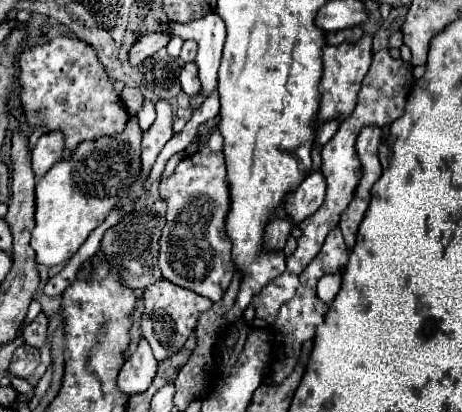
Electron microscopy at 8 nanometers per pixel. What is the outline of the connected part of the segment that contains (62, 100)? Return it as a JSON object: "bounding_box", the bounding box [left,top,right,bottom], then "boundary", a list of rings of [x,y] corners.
{"bounding_box":[19,37,129,155],"boundary":[[[55,37],[45,45],[23,49],[19,55],[19,69],[19,99],[29,127],[41,127],[45,129],[43,133],[61,131],[69,155],[83,141],[95,141],[97,137],[115,135],[125,129],[129,113],[93,45],[81,39]]]}

